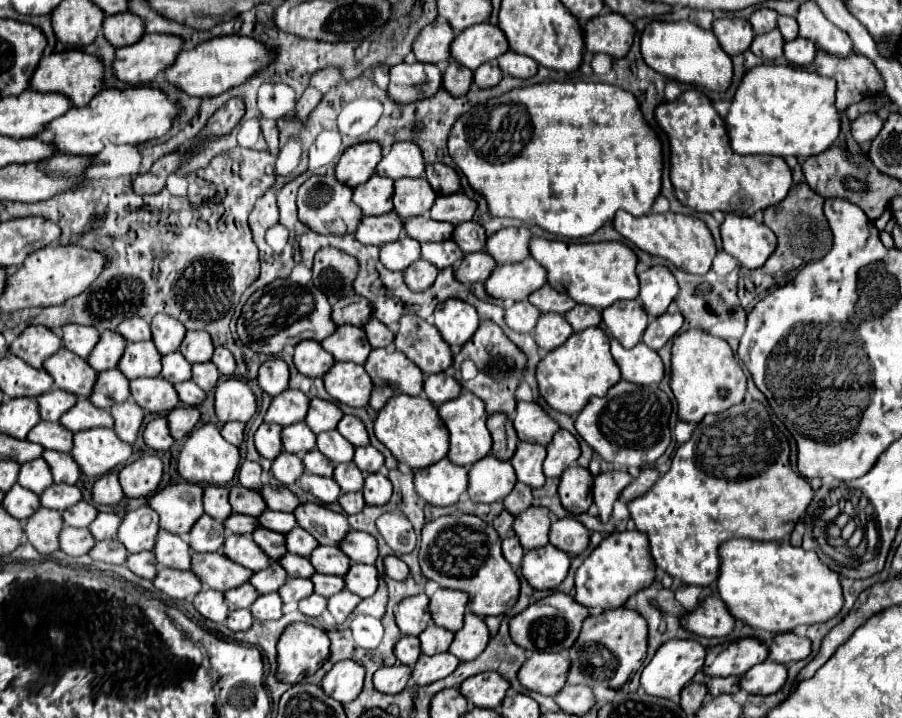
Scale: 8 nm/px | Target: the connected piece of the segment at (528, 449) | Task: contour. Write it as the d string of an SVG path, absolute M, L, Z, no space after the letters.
M518 442L518 448L516 448L514 456L510 458L510 464L514 466L520 482L524 482L532 488L544 486L544 482L546 482L546 476L542 472L544 450L546 450L546 446L540 446L540 444Z

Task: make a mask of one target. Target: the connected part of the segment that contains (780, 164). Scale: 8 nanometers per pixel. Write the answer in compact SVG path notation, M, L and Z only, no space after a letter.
M686 90L674 102L662 102L656 108L658 126L670 140L670 180L676 198L698 212L732 212L740 216L754 216L758 210L766 210L776 202L782 202L792 186L792 172L780 156L740 156L730 148L730 138L724 120L714 110L712 102L700 90Z

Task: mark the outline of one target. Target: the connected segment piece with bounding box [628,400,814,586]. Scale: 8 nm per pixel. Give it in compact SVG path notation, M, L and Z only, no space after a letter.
M750 400L720 414L704 416L696 424L692 438L676 450L670 470L658 478L652 490L628 504L628 510L636 528L648 534L652 558L660 572L684 584L708 586L720 576L718 550L724 542L742 536L754 540L784 540L792 534L796 522L812 502L812 496L810 482L790 466L790 440L784 432L774 428L764 404Z

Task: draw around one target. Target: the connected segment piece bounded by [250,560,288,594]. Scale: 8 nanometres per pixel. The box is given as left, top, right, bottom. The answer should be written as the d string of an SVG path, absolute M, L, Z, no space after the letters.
M270 562L268 568L256 572L250 580L250 584L260 590L260 594L266 594L266 592L274 592L274 590L280 590L280 586L284 586L284 582L278 582L278 578L286 578L288 580L288 572L284 572L284 568L280 566L280 562Z

